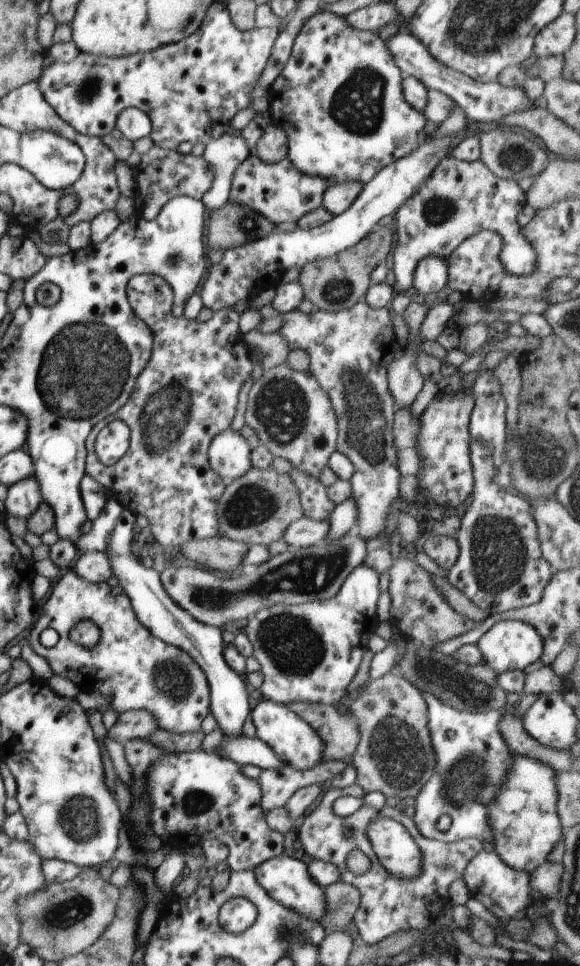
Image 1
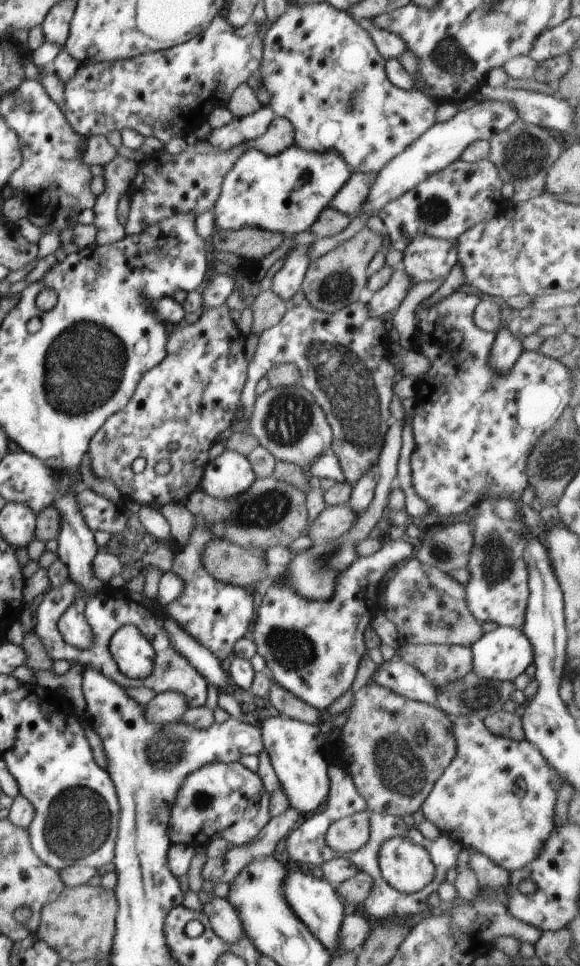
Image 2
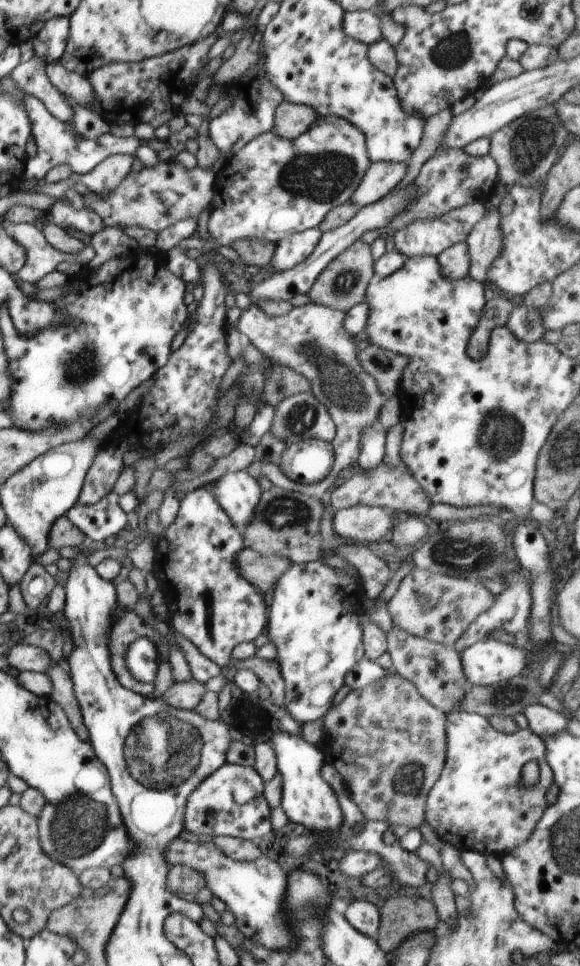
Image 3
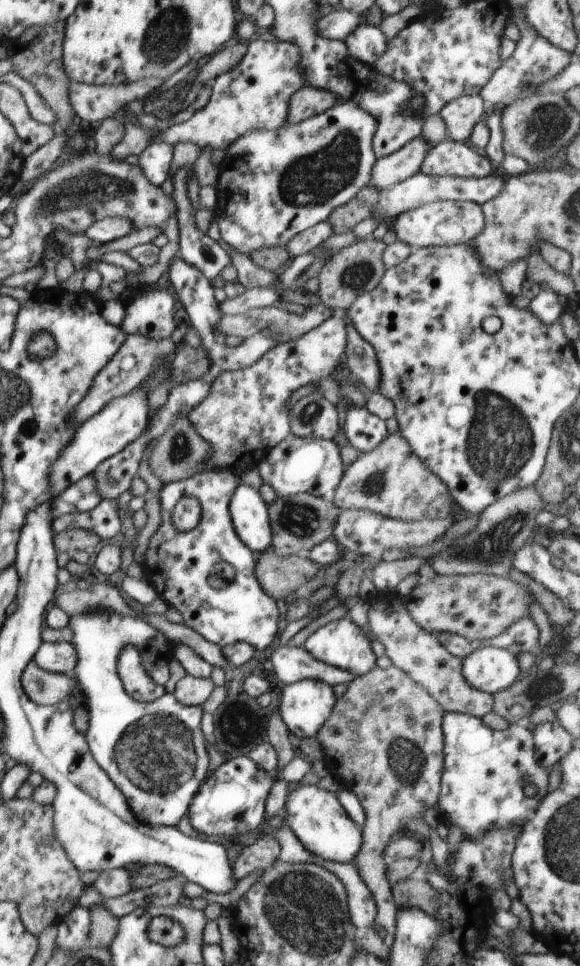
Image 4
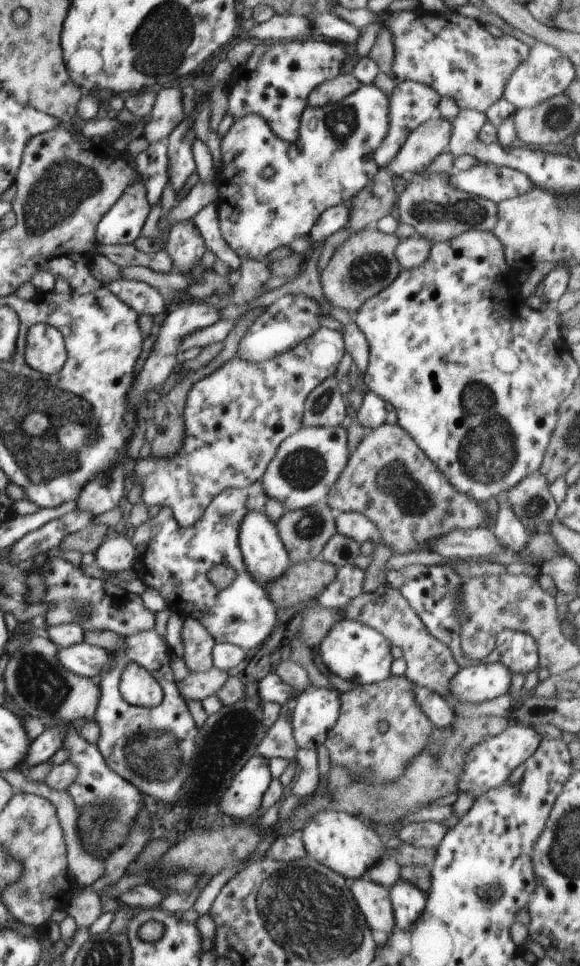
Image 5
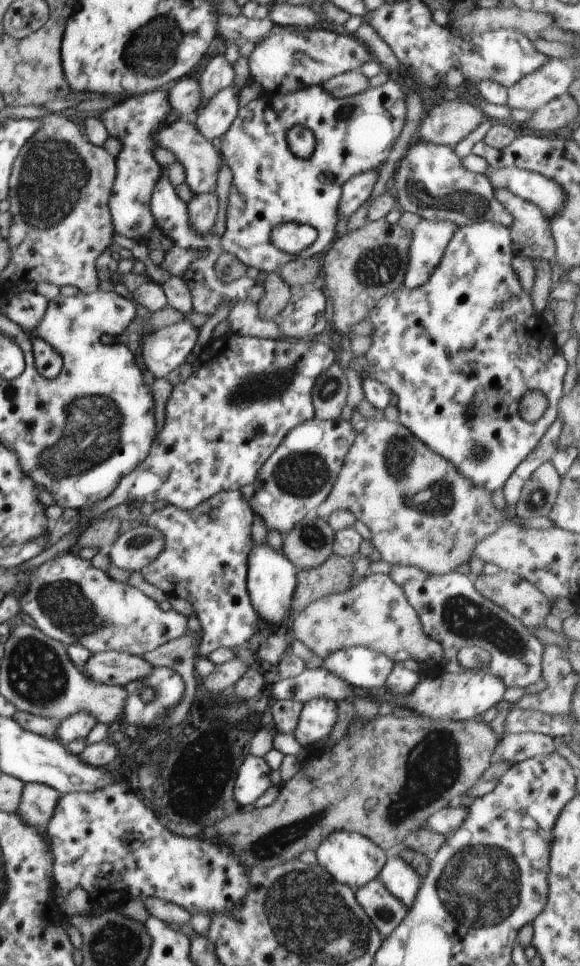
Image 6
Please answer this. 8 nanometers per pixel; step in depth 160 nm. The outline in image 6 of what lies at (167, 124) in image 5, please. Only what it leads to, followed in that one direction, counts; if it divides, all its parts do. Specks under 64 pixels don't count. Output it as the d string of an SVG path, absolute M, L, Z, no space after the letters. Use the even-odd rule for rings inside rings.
M185 77L169 87L169 101L173 111L176 110L184 119L196 122L198 108L203 98L199 80Z

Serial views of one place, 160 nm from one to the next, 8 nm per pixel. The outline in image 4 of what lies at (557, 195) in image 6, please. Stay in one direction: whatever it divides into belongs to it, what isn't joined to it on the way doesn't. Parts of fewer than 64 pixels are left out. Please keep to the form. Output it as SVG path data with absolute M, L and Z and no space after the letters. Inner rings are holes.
M494 169L494 171L488 174L488 176L483 176L480 178L459 177L456 175L432 176L418 172L416 175L412 175L405 181L398 183L395 187L382 192L379 201L376 203L376 206L372 210L373 214L370 217L374 215L380 215L383 218L381 224L388 224L388 222L394 221L394 218L396 218L400 213L404 213L405 210L417 207L418 205L424 203L430 203L431 201L441 201L446 199L451 201L470 201L483 205L489 200L492 200L494 197L497 197L503 191L504 185L507 183L507 178L510 178L510 176L506 176L506 174L501 171L501 169Z

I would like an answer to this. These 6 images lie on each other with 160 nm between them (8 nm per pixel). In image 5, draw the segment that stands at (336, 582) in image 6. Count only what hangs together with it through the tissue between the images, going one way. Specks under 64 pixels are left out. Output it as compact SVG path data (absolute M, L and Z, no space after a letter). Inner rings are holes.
M322 558L292 564L278 580L266 586L266 591L277 607L292 608L324 592L337 571L337 567Z

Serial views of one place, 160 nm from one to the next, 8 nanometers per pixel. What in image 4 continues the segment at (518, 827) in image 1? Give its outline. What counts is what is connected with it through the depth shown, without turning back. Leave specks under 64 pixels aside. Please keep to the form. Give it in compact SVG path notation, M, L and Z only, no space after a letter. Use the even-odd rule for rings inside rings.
M450 711L443 712L441 727L444 735L444 766L437 802L442 811L439 818L443 833L451 824L457 824L462 828L464 837L479 837L482 831L487 831L487 828L514 823L524 824L534 815L540 801L548 794L549 772L538 764L532 731L517 723L510 723L508 728L497 731L485 725L481 718ZM526 780L539 790L534 798L526 797L524 793Z

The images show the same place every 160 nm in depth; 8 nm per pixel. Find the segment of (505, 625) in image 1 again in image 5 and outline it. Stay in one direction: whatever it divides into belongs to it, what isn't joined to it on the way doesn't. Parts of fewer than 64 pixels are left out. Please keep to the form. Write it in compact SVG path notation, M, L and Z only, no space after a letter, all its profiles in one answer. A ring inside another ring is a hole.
M478 662L461 668L449 682L449 694L461 703L483 703L508 693L512 673L500 663Z

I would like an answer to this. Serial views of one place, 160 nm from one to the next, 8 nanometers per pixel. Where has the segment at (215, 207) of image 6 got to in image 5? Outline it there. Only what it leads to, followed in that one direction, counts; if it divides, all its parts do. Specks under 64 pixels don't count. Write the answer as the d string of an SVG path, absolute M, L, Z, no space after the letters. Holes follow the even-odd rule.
M190 220L180 221L168 234L166 250L172 257L174 271L187 276L191 268L200 263L207 249L204 237L198 227Z

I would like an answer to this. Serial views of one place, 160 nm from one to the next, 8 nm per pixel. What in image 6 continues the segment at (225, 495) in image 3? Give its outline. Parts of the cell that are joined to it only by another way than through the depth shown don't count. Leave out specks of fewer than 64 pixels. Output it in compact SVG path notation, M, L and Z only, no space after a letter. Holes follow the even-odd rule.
M254 545L249 557L247 589L252 606L258 613L261 621L278 628L289 622L292 614L291 606L293 594L297 587L298 569L287 559L282 552L275 551L270 545Z

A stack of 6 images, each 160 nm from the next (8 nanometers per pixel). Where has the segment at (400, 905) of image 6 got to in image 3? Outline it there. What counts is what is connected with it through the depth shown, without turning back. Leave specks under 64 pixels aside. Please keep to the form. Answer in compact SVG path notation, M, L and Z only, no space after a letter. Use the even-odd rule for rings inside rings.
M353 898L345 911L345 919L358 932L376 940L379 935L379 924L381 921L379 911L376 905L366 899Z

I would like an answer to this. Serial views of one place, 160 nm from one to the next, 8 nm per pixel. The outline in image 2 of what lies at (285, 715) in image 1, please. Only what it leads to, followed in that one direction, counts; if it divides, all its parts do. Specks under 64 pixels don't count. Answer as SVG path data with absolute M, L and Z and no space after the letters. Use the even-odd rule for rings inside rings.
M283 715L272 716L260 726L261 738L270 763L280 778L283 792L288 796L291 808L296 808L302 817L319 811L328 800L330 782L326 753L329 742L316 725L290 719Z

